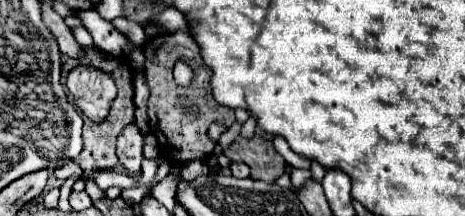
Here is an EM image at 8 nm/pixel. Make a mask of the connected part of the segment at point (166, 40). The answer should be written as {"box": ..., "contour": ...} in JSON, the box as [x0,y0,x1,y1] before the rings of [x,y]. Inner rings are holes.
{"box":[143,30,235,164],"contour":[[[179,30],[175,34],[161,34],[147,40],[143,44],[143,54],[145,54],[145,80],[151,92],[147,100],[149,128],[157,136],[161,158],[165,158],[169,164],[185,164],[191,160],[207,158],[209,154],[213,154],[217,146],[217,142],[207,136],[209,126],[213,122],[219,122],[229,128],[235,122],[235,112],[231,108],[219,106],[213,100],[209,88],[211,70],[203,64],[199,56],[199,46],[187,32]],[[179,60],[193,68],[193,82],[187,88],[181,88],[173,80],[173,68]]]}

